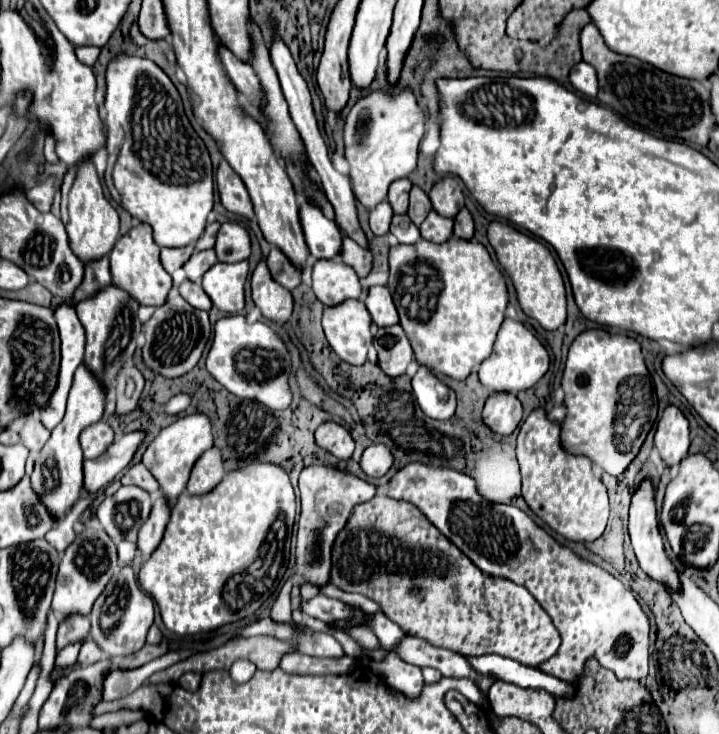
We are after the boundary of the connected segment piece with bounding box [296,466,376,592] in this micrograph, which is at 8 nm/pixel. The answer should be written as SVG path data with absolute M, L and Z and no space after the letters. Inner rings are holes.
M308 466L300 472L300 522L296 536L296 574L302 582L316 586L320 592L330 584L332 568L332 546L338 532L346 526L356 508L356 502L368 502L374 498L376 488L360 478L328 466Z

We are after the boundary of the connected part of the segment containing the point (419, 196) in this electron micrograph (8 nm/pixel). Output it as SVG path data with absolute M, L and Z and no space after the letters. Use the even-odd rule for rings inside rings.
M414 186L414 188L410 190L410 208L408 208L410 220L412 220L416 226L420 226L422 220L426 220L426 216L430 214L430 210L432 210L432 204L430 204L428 196L426 196L418 186Z

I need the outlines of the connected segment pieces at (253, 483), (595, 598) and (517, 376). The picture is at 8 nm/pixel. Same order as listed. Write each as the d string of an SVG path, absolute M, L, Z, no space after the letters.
M250 464L230 472L218 488L204 496L182 494L172 508L160 546L142 564L140 588L158 604L166 630L178 636L212 632L252 616L280 584L290 556L296 496L288 474L274 464Z
M408 464L398 470L388 482L388 496L414 504L430 520L430 524L434 524L446 538L450 538L462 552L466 552L466 556L474 560L474 564L482 572L508 578L528 588L528 592L548 612L556 630L562 636L562 644L556 656L552 656L540 666L546 674L566 680L570 684L578 684L586 660L596 658L620 680L644 680L648 676L648 618L636 602L634 594L606 570L580 560L572 550L560 546L542 528L538 528L528 514L524 514L516 506L492 504L484 500L476 492L476 482L462 472L456 472L452 468L428 468L424 464Z
M504 320L490 358L484 360L478 368L478 378L490 392L510 392L516 396L522 390L534 388L536 382L546 374L548 364L550 358L546 348L526 326L522 322Z

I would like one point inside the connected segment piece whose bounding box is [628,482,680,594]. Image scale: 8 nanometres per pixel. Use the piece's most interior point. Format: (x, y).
(643, 525)

